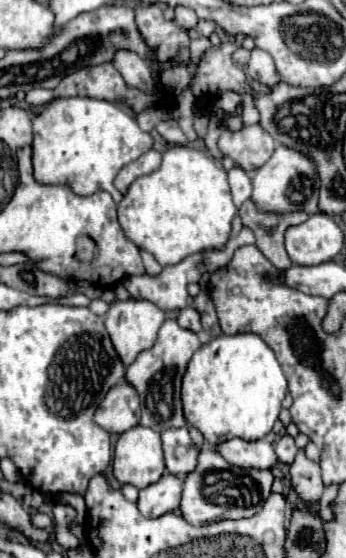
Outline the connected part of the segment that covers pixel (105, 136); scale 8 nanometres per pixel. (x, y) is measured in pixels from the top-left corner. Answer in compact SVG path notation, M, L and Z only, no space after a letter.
M80 96L56 98L42 114L34 118L32 126L34 126L34 144L32 144L34 178L40 184L68 184L80 196L90 196L98 190L106 190L112 196L116 196L116 202L120 202L122 194L112 184L114 176L120 172L122 166L138 160L144 152L152 150L154 144L152 134L140 130L124 106L120 106L118 102L96 100L96 98L80 98Z

